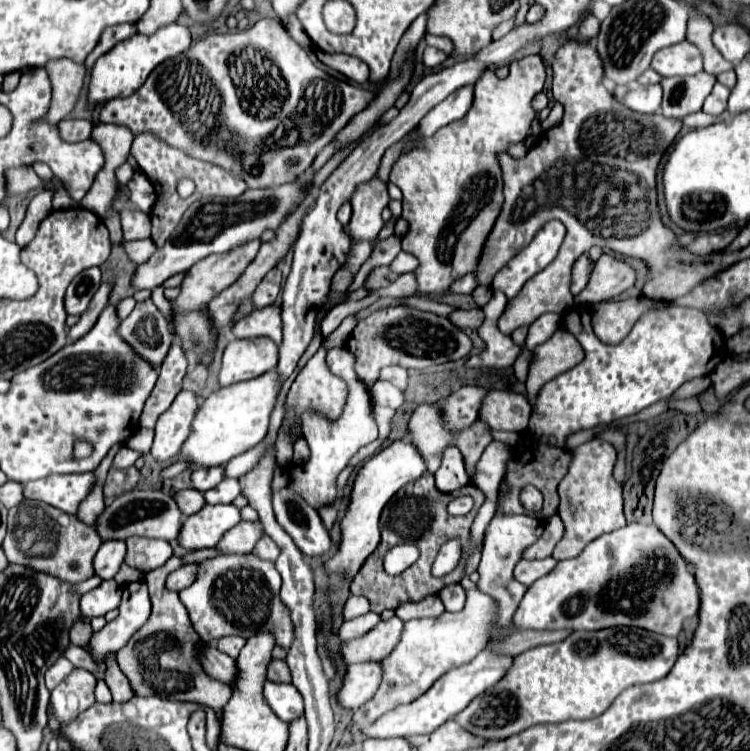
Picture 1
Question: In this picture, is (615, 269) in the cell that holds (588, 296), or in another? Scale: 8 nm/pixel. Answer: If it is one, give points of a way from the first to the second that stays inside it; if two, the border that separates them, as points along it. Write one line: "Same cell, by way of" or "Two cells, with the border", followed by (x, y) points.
Same cell, by way of (603, 284)

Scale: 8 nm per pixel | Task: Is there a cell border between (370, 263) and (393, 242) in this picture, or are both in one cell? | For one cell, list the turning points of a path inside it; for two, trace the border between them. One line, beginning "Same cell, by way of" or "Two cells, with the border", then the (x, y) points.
Same cell, by way of (384, 260)

